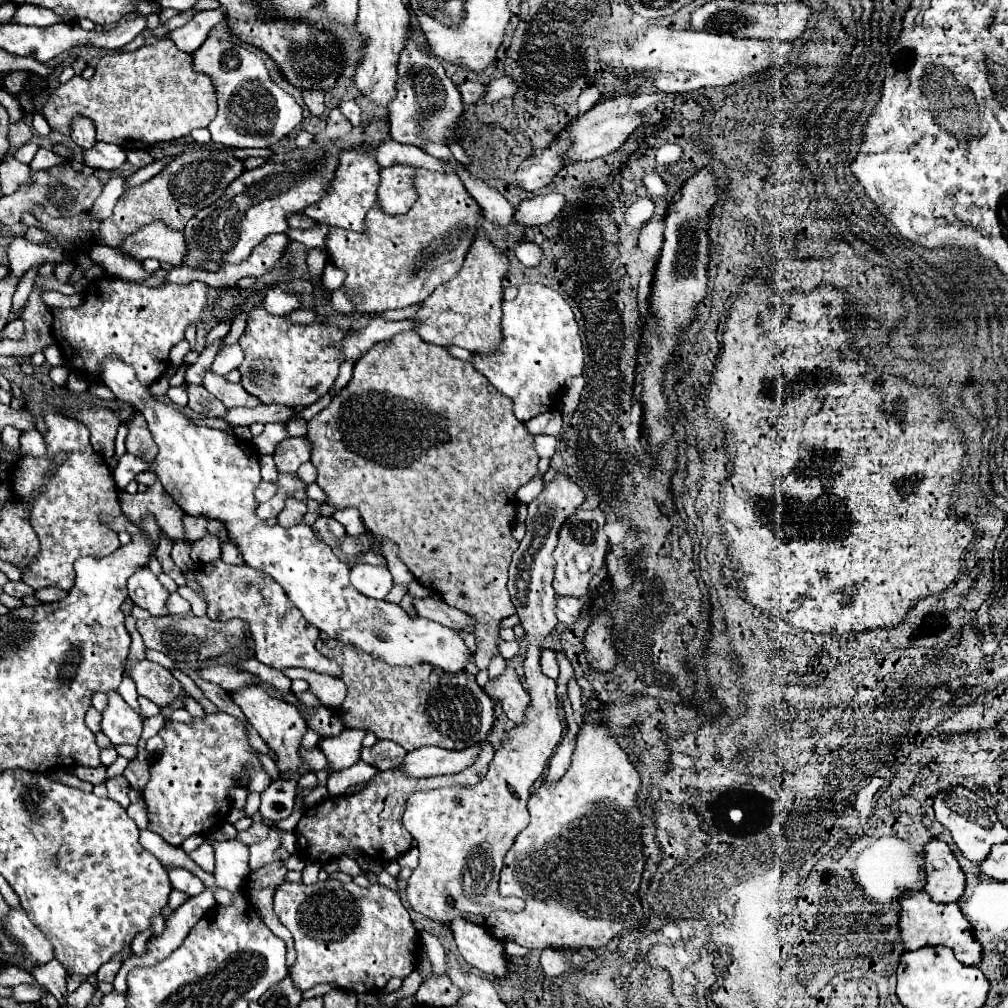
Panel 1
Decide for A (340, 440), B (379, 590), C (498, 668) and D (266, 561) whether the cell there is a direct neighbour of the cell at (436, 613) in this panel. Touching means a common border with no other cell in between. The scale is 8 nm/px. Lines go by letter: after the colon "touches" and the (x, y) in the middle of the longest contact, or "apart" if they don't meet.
A: touches (462, 611)
B: apart
C: apart
D: touches (436, 622)

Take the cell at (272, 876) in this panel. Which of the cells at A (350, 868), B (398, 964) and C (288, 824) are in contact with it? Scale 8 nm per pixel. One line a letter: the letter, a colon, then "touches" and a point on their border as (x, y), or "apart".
A: apart
B: touches (283, 925)
C: apart

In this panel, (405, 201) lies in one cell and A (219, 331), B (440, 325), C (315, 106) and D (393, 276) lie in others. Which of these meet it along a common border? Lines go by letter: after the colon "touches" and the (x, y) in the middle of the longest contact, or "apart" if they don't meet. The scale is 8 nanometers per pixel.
A: apart
B: apart
C: apart
D: touches (410, 208)

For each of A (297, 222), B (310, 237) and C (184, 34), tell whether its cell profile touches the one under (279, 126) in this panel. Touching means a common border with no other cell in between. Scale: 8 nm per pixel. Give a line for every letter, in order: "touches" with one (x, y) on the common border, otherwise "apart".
A: apart
B: apart
C: touches (200, 46)

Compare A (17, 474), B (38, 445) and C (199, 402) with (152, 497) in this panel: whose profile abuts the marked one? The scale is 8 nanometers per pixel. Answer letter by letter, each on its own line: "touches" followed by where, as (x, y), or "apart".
A: touches (119, 502)
B: apart
C: apart

